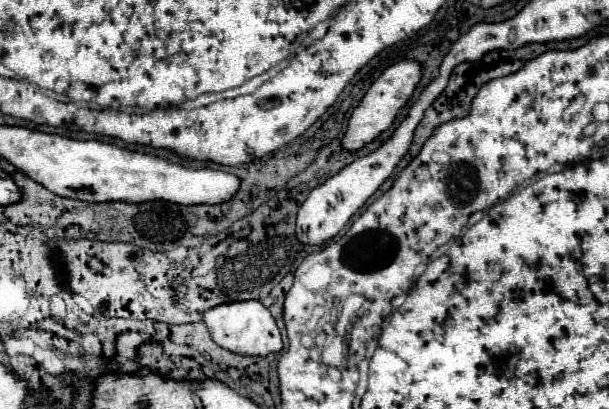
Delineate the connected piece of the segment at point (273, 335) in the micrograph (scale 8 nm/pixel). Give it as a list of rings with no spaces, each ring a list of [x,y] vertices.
[[[241,301],[241,303],[227,303],[211,307],[203,317],[213,341],[237,355],[269,355],[279,353],[283,349],[281,333],[275,325],[273,315],[259,303],[259,301]]]

